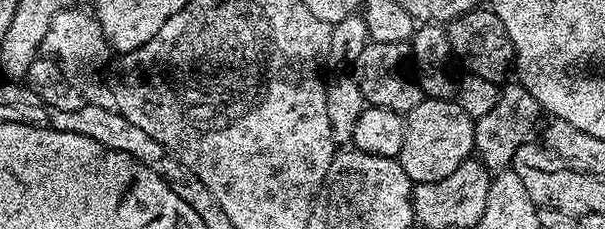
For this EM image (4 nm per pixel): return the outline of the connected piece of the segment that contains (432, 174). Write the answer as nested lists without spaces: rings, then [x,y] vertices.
[[[425,97],[410,113],[404,114],[405,134],[399,158],[403,171],[410,181],[422,185],[447,179],[463,162],[470,160],[473,153],[473,122],[459,107],[456,100]]]

